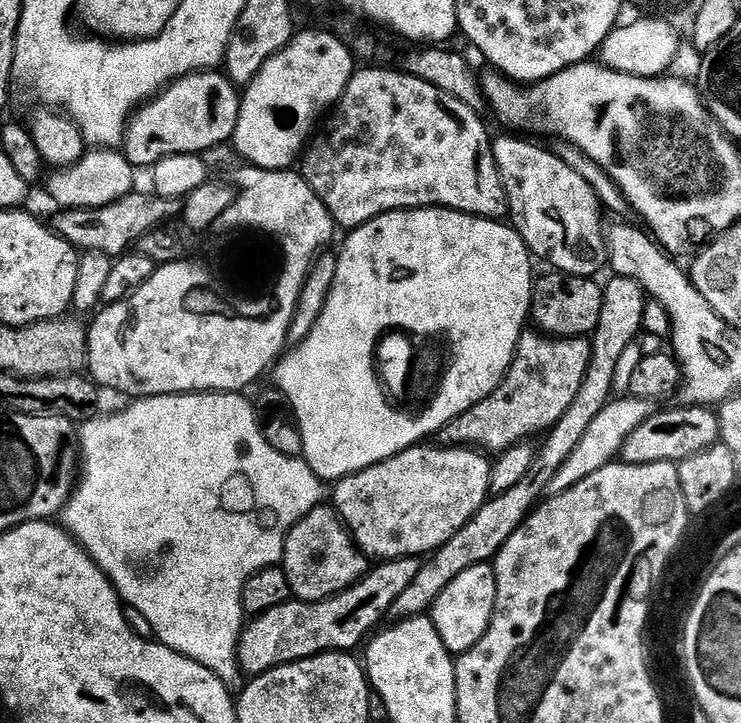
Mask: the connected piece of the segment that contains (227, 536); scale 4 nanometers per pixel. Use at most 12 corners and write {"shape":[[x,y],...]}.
{"shape":[[238,392],[79,425],[62,513],[155,639],[246,683],[242,590],[325,481]]}

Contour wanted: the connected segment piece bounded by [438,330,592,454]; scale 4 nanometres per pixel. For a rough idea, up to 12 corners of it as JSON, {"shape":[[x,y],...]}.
{"shape":[[520,336],[502,382],[441,427],[499,454],[578,398],[587,336]]}

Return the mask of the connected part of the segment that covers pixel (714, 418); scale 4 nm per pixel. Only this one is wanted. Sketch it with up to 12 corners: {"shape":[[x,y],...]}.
{"shape":[[708,406],[653,411],[626,438],[625,464],[683,462],[720,440]]}

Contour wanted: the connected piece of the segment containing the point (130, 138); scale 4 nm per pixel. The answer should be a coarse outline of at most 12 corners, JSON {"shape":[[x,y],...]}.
{"shape":[[220,70],[172,81],[128,117],[133,168],[229,143],[241,97]]}

